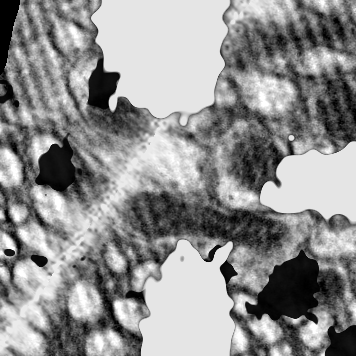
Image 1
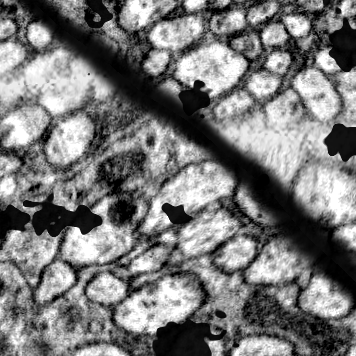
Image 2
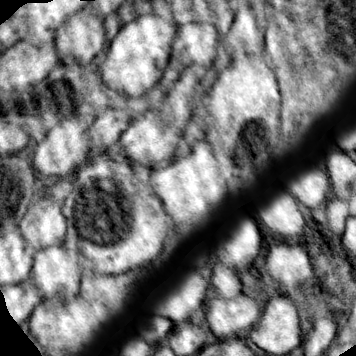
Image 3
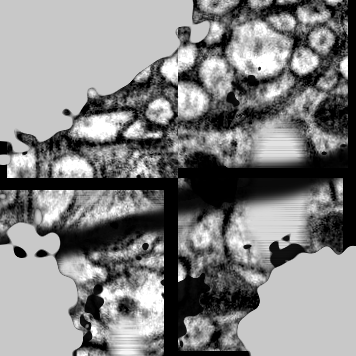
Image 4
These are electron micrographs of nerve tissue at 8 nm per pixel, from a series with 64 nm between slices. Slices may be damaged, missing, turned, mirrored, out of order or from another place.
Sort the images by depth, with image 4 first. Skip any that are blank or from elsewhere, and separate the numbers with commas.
4, 1, 3, 2

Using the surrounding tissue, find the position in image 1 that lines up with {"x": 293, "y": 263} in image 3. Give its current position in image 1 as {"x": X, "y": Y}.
{"x": 98, "y": 340}

